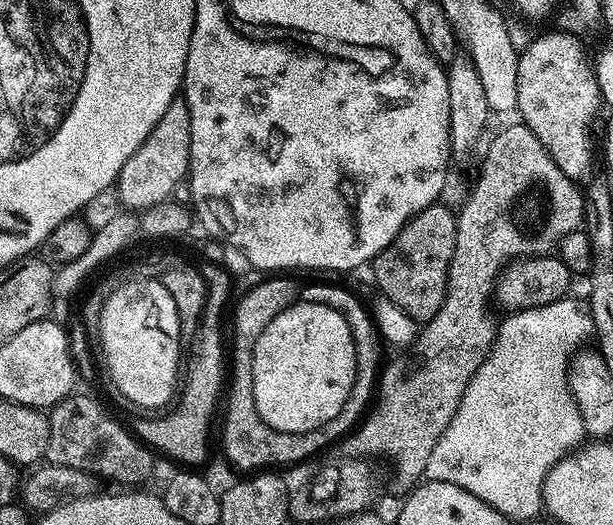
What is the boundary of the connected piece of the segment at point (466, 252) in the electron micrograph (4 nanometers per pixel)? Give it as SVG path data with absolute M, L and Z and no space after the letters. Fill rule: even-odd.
M522 123L515 124L506 126L489 143L488 150L484 153L484 162L480 165L480 178L477 179L468 202L458 211L456 246L450 259L442 307L428 321L423 322L410 348L401 352L404 354L394 358L388 366L383 366L378 377L378 396L370 412L347 438L348 445L357 453L352 452L357 458L366 459L362 457L384 453L385 459L392 461L396 468L396 474L392 477L392 489L400 493L399 495L407 495L421 484L426 463L430 463L430 455L434 452L434 443L442 439L442 431L446 431L450 419L454 419L454 411L458 411L458 403L462 403L462 395L470 379L474 379L478 367L482 367L496 342L498 329L494 321L492 325L488 318L487 307L488 301L490 305L500 270L509 261L521 257L551 254L563 237L581 228L586 221L586 197L582 189L579 189L581 186L562 175L562 171L558 171L558 163L550 159L546 147L538 143L538 135L534 135L534 131L530 131Z

